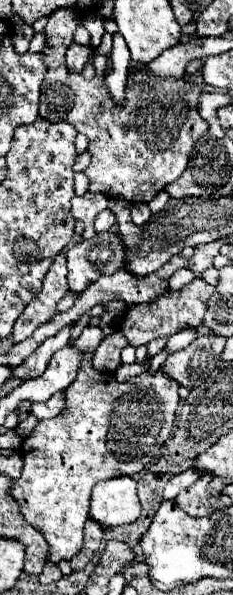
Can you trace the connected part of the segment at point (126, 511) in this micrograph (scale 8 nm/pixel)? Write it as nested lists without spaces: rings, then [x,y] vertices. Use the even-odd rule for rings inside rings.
[[[130,476],[98,482],[92,490],[90,518],[104,528],[132,524],[140,518],[136,480]]]

